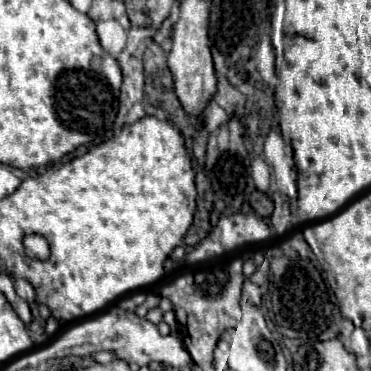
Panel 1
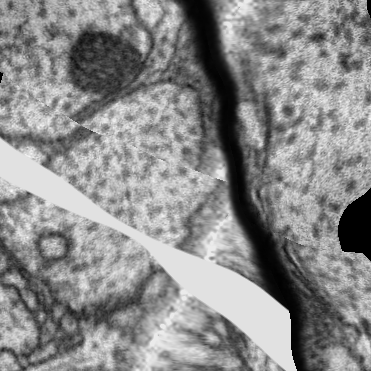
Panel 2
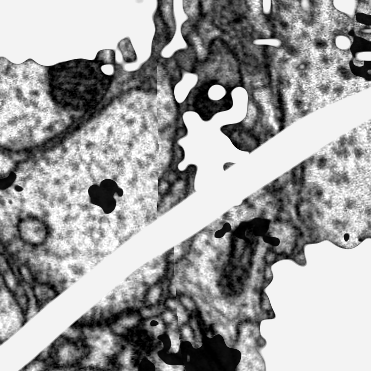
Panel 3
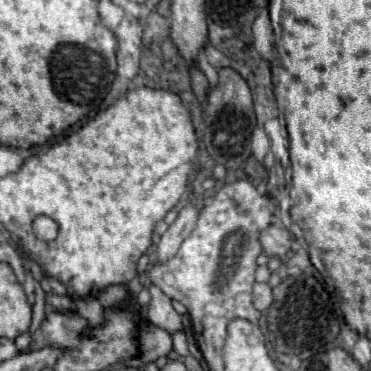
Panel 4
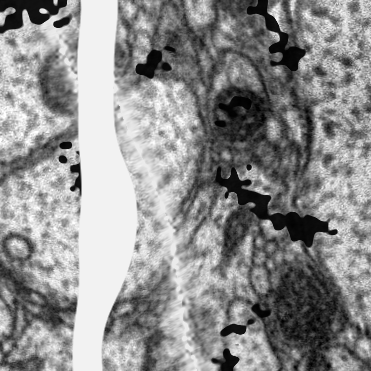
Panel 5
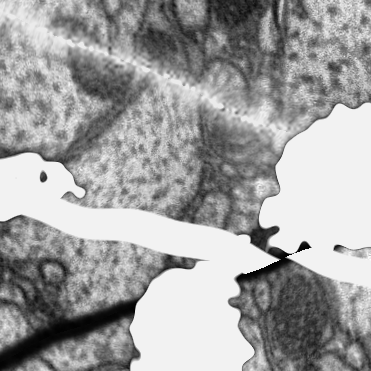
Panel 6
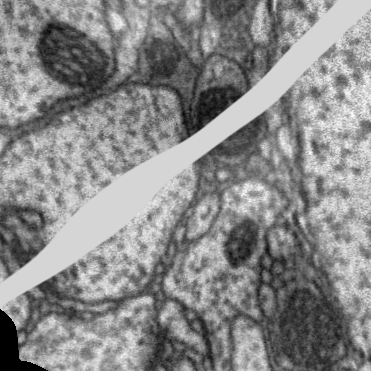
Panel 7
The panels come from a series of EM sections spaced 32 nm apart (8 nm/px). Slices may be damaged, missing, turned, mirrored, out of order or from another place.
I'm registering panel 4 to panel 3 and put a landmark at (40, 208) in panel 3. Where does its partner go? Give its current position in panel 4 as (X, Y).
(50, 205)

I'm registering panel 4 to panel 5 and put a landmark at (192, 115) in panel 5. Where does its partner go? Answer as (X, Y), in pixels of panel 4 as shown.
(186, 130)

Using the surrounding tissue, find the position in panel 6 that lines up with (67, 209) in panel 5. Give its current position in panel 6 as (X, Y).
(110, 194)

